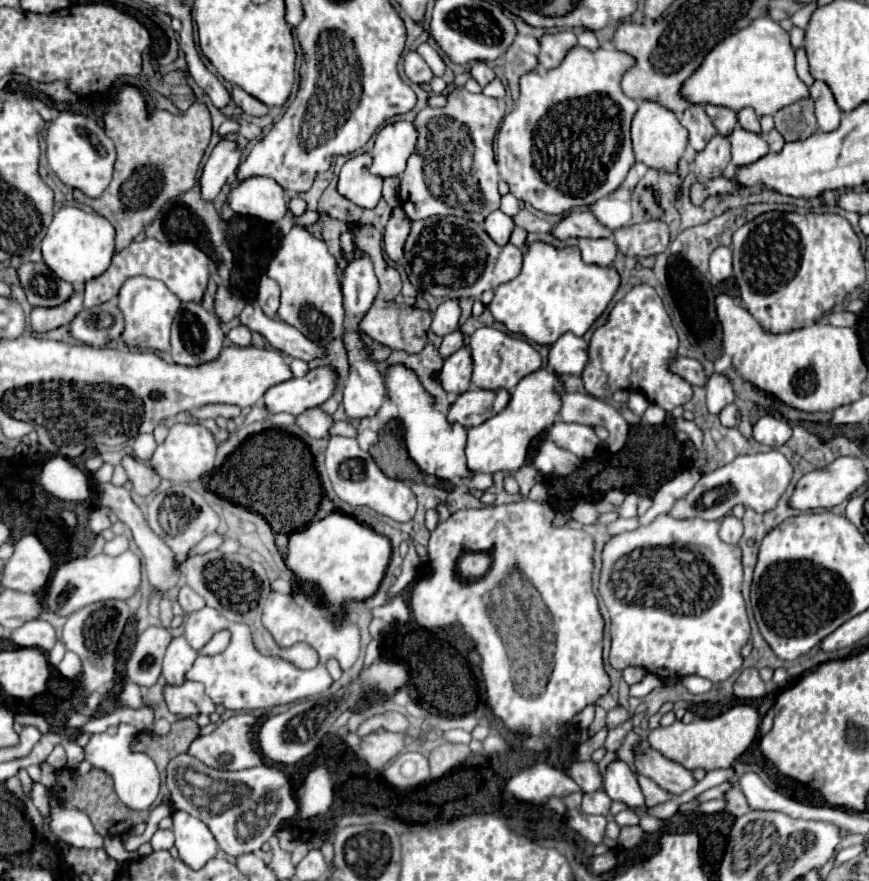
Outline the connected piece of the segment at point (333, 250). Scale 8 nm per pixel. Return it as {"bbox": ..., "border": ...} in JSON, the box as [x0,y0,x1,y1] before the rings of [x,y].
{"bbox":[318,212,350,272],"border":[[[324,212],[324,214],[320,214],[318,224],[320,224],[320,228],[322,228],[322,240],[326,242],[330,254],[336,258],[338,268],[340,268],[340,272],[342,272],[342,270],[346,268],[348,260],[346,260],[346,256],[344,256],[344,252],[342,252],[342,248],[340,248],[340,234],[350,228],[348,222],[330,218],[330,216]]]}

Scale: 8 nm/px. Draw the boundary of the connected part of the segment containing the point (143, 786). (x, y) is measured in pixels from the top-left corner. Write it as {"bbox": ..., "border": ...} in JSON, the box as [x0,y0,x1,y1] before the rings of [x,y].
{"bbox":[84,724,160,810],"border":[[[120,724],[118,732],[114,736],[110,734],[92,734],[90,742],[84,746],[84,756],[86,760],[94,766],[100,768],[104,772],[108,772],[114,778],[114,788],[118,798],[132,810],[146,810],[152,806],[152,802],[158,796],[158,788],[160,788],[160,776],[156,770],[156,764],[150,756],[146,754],[138,754],[130,750],[130,742],[136,736],[136,728],[130,724]]]}

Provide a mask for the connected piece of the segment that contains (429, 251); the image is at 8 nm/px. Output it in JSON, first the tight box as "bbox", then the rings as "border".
{"bbox":[402,216,522,298],"border":[[[430,216],[416,220],[404,244],[402,266],[410,282],[440,298],[478,298],[484,290],[494,290],[520,274],[522,250],[514,244],[498,246],[484,232],[482,224],[458,216]]]}

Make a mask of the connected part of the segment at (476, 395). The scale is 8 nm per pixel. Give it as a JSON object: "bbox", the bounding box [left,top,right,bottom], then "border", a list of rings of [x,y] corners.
{"bbox":[448,388,510,428],"border":[[[474,388],[458,396],[458,400],[452,404],[448,412],[448,420],[458,422],[464,428],[472,428],[498,414],[502,408],[506,408],[508,402],[510,402],[510,392],[504,388],[494,392]]]}

